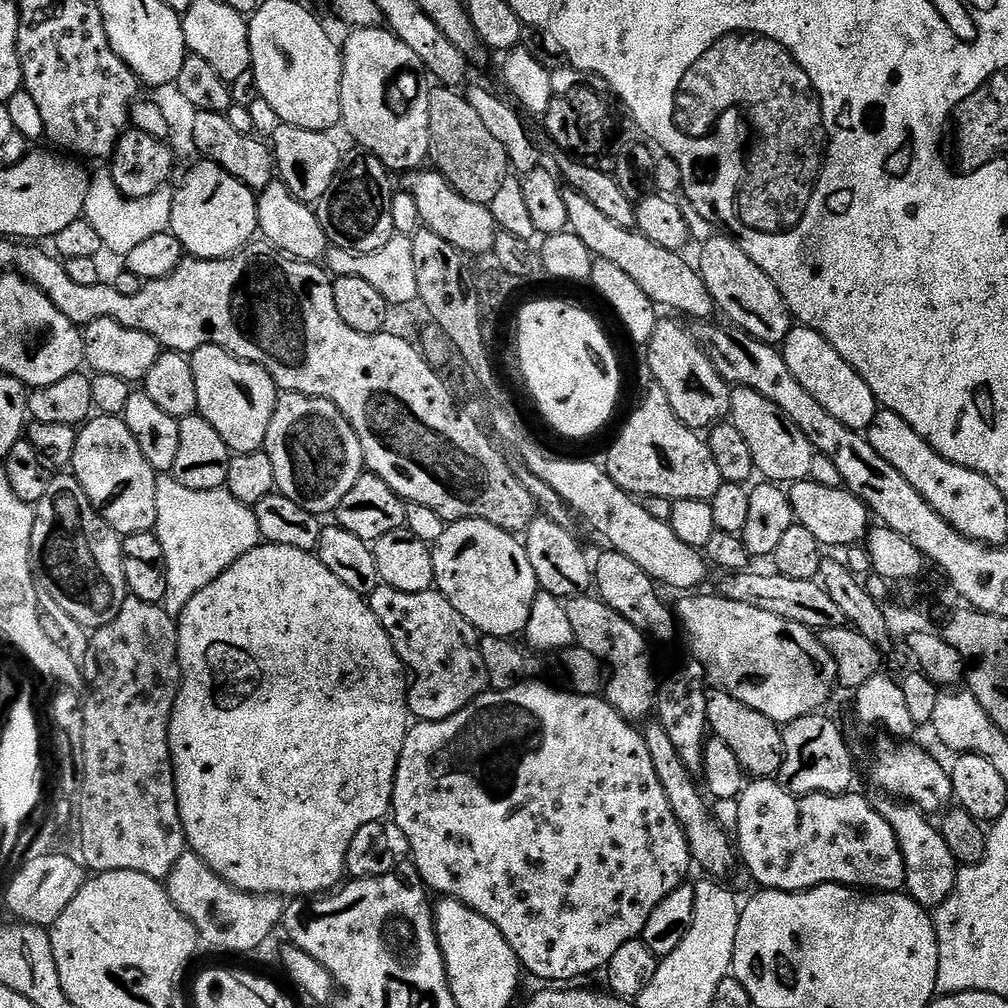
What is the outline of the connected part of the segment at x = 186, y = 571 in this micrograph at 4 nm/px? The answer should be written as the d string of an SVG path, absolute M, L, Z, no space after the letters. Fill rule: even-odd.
M160 474L156 477L156 505L158 518L154 531L166 554L166 594L162 606L176 618L182 610L186 610L190 598L194 598L198 590L210 586L210 582L214 582L214 578L218 578L229 566L238 562L242 554L254 550L261 543L262 537L255 511L249 505L238 502L238 498L234 498L234 494L230 494L225 487L190 490L182 486L172 474Z

